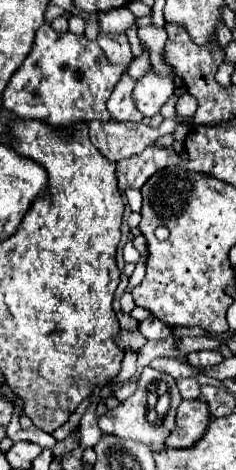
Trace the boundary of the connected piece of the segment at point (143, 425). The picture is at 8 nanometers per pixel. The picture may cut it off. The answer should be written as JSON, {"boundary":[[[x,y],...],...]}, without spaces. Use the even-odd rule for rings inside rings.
{"boundary":[[[146,367],[146,369],[142,371],[142,375],[136,379],[136,383],[138,383],[138,389],[136,389],[126,401],[122,401],[118,407],[114,407],[114,409],[106,411],[104,415],[100,415],[98,425],[100,425],[102,433],[116,435],[116,437],[122,437],[122,439],[134,439],[134,441],[138,441],[138,443],[144,443],[144,445],[152,447],[152,451],[162,451],[162,449],[164,449],[164,439],[170,435],[170,431],[172,431],[172,427],[174,427],[176,407],[178,407],[178,403],[182,401],[180,393],[178,393],[178,387],[176,387],[176,381],[174,381],[172,377],[168,377],[168,375],[160,375],[158,371],[152,371],[150,367]],[[160,379],[166,381],[168,393],[170,393],[170,399],[172,399],[172,401],[170,401],[170,409],[166,411],[166,415],[164,415],[162,419],[158,419],[158,423],[150,423],[150,421],[146,419],[146,411],[148,411],[148,407],[146,407],[148,385],[150,385],[150,383],[156,383],[156,381],[160,381]]]}

